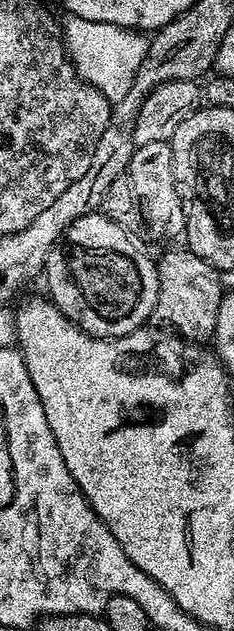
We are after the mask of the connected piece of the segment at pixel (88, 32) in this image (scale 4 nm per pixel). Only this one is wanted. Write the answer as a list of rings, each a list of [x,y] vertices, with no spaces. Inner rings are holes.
[[[67,16],[61,22],[62,39],[66,42],[66,53],[74,65],[74,70],[82,76],[92,87],[96,87],[111,103],[124,99],[132,87],[132,79],[136,79],[136,71],[140,71],[140,63],[144,63],[144,57],[148,55],[150,37],[145,32],[136,29],[116,27],[112,23],[100,23],[83,17]]]

